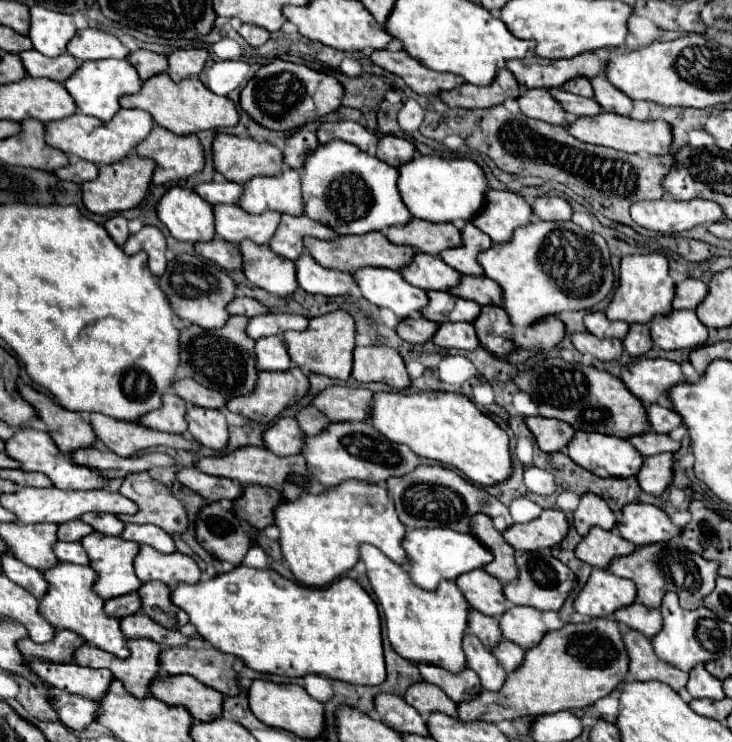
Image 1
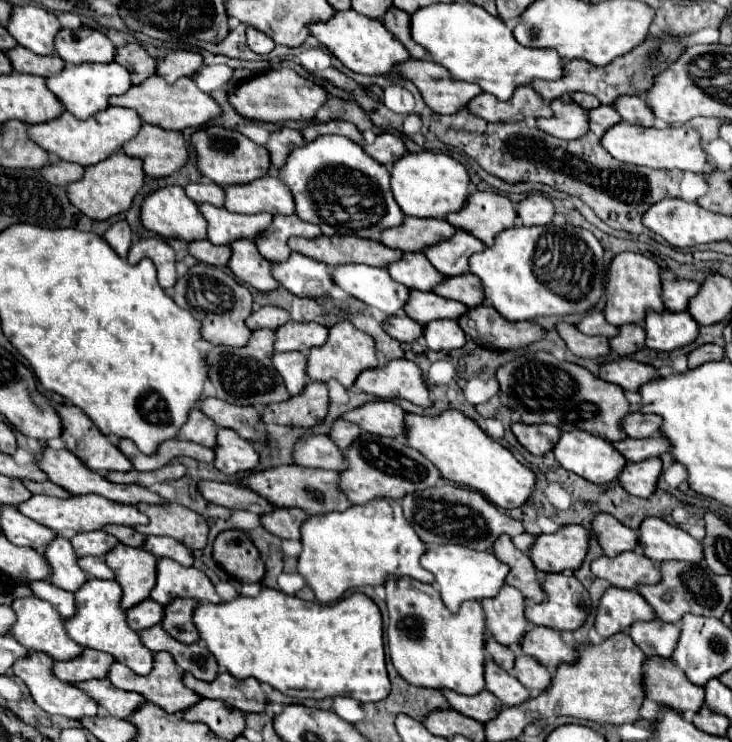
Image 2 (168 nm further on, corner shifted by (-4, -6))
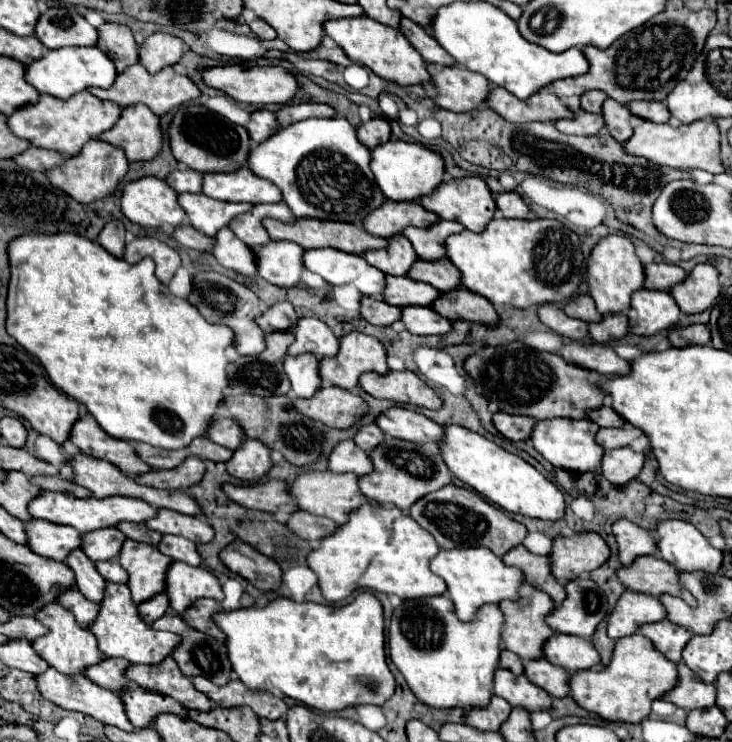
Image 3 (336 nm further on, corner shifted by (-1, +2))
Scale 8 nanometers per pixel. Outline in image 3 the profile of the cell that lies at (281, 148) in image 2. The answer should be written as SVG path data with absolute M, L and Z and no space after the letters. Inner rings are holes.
M260 109L252 113L252 121L248 123L248 135L254 143L262 143L268 137L272 137L280 125L276 123L276 115L268 109Z

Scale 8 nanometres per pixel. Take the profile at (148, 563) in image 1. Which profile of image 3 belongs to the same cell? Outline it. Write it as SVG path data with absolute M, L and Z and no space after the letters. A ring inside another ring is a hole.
M172 561L166 571L166 589L170 607L180 615L198 597L210 597L216 601L224 599L218 579L204 567L192 567L188 563Z

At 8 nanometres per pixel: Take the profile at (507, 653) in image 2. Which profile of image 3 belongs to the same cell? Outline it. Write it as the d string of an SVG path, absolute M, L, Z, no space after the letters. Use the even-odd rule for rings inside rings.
M508 649L500 651L500 667L512 671L514 675L522 675L522 671L524 671L524 667L522 667L522 659L520 659L518 655L514 655L512 651L508 651Z

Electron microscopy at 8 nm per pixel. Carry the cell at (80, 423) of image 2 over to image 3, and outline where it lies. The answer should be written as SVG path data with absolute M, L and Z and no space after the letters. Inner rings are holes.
M90 413L82 415L72 431L70 431L70 441L84 453L90 455L94 459L104 459L110 461L112 465L116 465L120 471L124 471L124 475L140 475L150 471L150 467L136 457L134 453L134 443L130 441L120 441L114 437L108 437L98 423L94 421L94 417Z

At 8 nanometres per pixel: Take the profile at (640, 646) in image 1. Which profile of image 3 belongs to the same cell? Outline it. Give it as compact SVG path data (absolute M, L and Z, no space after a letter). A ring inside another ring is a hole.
M680 661L676 667L678 667L678 685L672 691L664 693L660 699L670 701L676 707L682 707L686 711L712 707L716 701L716 687L708 685L700 677L696 677L684 665L684 661Z

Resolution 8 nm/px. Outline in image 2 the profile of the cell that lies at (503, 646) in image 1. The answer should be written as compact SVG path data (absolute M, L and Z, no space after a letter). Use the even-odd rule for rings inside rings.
M517 655L517 661L515 661L515 667L511 671L521 683L523 687L527 687L533 695L539 695L543 693L549 683L551 683L551 673L547 667L543 667L539 661L535 661L533 657L527 657L527 655Z

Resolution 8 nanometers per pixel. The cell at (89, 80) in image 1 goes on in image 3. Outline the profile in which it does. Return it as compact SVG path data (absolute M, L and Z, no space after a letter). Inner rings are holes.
M64 47L56 51L46 51L36 63L30 63L26 67L26 81L36 87L40 93L58 97L58 99L70 99L72 95L86 91L88 87L102 87L108 89L116 81L116 67L104 51L98 47Z

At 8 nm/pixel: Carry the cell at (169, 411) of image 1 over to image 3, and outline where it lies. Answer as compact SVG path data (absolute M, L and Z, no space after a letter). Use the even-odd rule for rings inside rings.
M214 417L212 423L208 425L206 437L212 439L214 443L228 447L228 449L236 449L242 441L242 429L238 427L238 423L234 419L228 417Z

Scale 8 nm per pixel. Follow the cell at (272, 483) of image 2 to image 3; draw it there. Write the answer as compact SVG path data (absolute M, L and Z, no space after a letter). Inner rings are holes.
M300 469L300 473L288 481L290 497L302 511L328 517L338 525L346 523L346 515L352 509L368 503L368 499L358 489L358 477L354 473L334 473L334 471L314 471L314 469Z

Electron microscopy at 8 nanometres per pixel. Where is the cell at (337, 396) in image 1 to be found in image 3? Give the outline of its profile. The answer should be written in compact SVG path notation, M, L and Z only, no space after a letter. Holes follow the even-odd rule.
M390 407L376 417L376 425L392 437L404 441L436 443L442 437L442 427L418 411L406 407Z

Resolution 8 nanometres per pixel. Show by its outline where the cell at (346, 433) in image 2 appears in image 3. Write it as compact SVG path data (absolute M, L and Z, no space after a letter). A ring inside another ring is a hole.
M368 423L368 425L362 425L356 435L354 435L354 443L360 447L360 449L372 449L376 447L380 441L384 439L384 433L374 425L374 423Z

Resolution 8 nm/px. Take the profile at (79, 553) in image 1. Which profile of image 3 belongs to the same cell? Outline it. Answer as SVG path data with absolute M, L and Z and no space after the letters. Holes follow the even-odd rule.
M108 559L108 561L96 561L96 569L100 571L100 575L104 575L106 581L114 581L114 583L126 583L128 575L126 571L120 567L120 563L116 559Z

